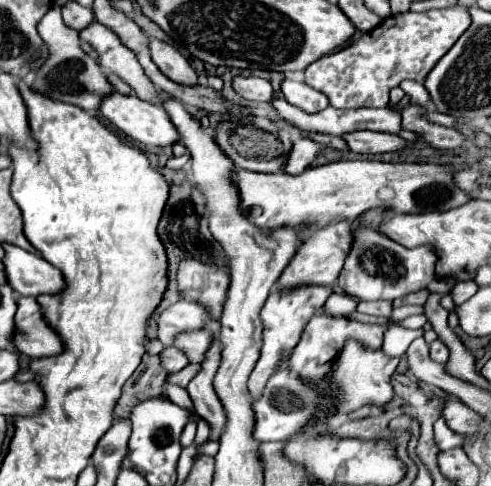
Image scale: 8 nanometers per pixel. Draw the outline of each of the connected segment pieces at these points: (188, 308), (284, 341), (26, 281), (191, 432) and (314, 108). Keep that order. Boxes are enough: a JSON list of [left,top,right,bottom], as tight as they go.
[[156,300,206,346],[248,286,332,400],[2,244,64,296],[180,422,196,448],[282,78,328,112]]

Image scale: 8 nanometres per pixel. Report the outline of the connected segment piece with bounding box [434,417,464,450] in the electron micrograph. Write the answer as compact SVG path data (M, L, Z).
M442 417L436 420L436 424L434 424L434 440L436 440L436 444L438 444L440 450L450 450L450 448L462 446L462 442L464 442L464 438L460 434L452 432L446 426L446 422L444 422Z

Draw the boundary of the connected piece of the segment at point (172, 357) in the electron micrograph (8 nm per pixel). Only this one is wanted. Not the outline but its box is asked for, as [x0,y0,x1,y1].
[160,348,188,372]

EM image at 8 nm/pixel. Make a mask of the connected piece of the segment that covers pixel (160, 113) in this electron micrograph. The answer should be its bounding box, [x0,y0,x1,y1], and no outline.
[100,92,180,146]

